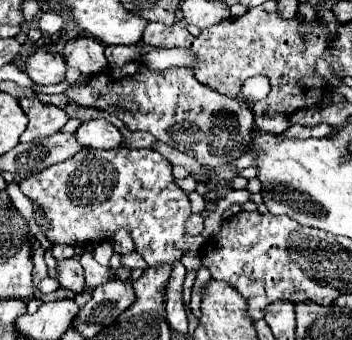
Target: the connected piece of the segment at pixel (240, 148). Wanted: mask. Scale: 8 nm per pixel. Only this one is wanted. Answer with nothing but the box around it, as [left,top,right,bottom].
[66,62,270,166]

